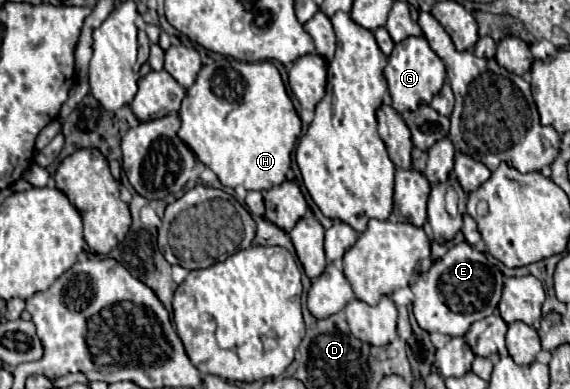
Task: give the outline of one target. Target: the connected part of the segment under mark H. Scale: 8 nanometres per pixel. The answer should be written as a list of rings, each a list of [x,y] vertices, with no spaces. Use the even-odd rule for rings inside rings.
[[[213,56],[213,60],[201,68],[195,84],[187,88],[179,116],[183,122],[179,128],[179,138],[207,168],[219,176],[223,186],[269,190],[285,180],[285,174],[291,168],[291,152],[301,134],[301,120],[291,98],[287,96],[279,70],[271,62],[245,64],[223,56]]]

